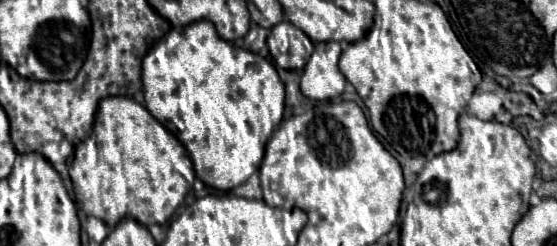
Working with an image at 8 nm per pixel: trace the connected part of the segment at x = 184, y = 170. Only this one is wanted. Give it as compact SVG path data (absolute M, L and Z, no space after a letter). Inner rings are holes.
M107 97L99 103L93 133L89 135L89 139L77 145L73 165L69 167L69 175L73 181L77 205L87 215L101 219L111 229L123 217L133 217L147 227L153 223L163 225L167 219L171 219L177 207L184 203L185 195L195 181L193 163L185 147L143 105L139 105L131 97Z

